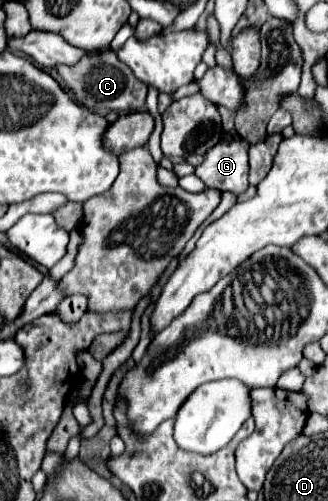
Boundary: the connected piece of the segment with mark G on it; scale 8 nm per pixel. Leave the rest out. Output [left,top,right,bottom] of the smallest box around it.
[195,139,249,195]

